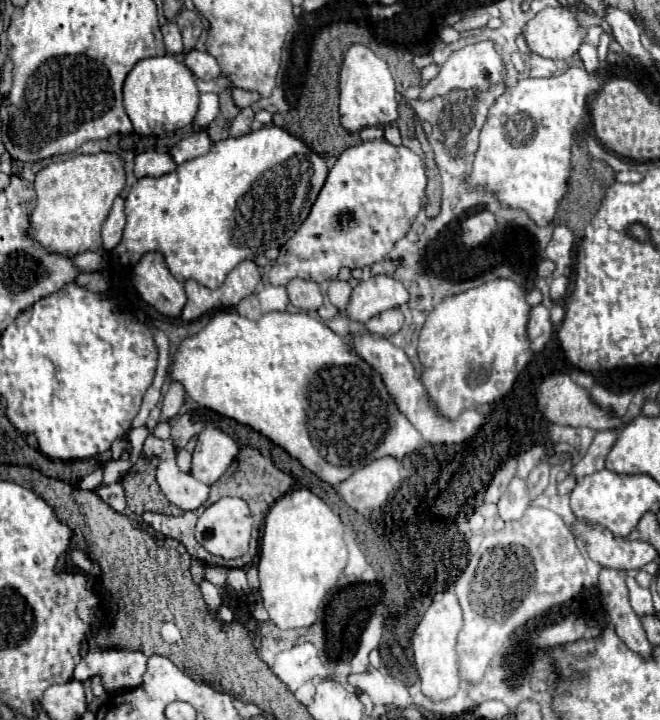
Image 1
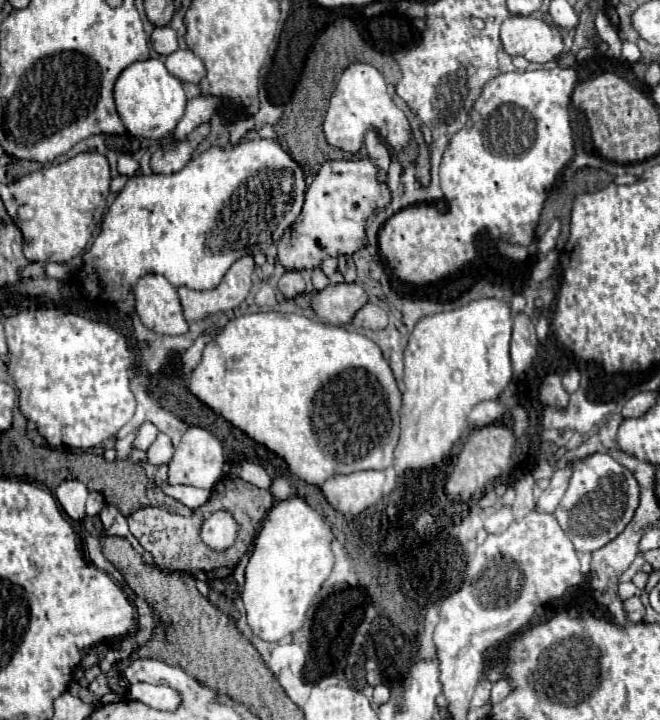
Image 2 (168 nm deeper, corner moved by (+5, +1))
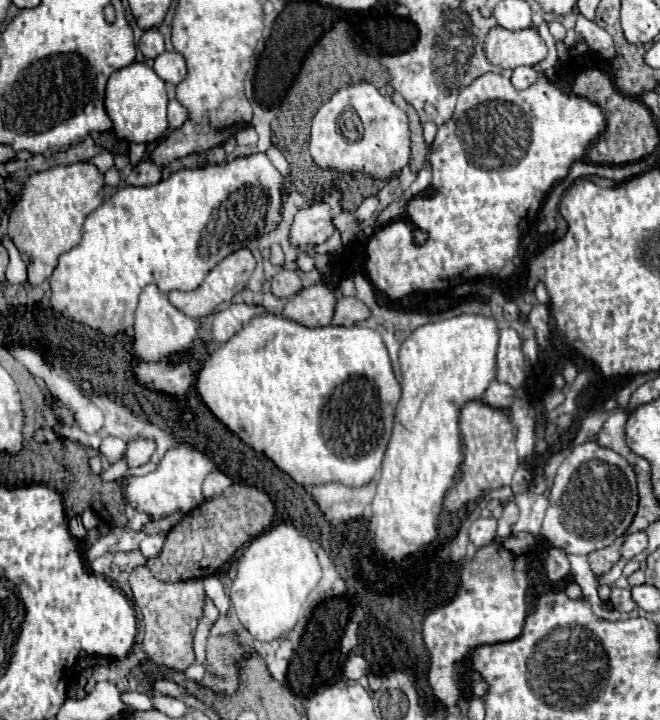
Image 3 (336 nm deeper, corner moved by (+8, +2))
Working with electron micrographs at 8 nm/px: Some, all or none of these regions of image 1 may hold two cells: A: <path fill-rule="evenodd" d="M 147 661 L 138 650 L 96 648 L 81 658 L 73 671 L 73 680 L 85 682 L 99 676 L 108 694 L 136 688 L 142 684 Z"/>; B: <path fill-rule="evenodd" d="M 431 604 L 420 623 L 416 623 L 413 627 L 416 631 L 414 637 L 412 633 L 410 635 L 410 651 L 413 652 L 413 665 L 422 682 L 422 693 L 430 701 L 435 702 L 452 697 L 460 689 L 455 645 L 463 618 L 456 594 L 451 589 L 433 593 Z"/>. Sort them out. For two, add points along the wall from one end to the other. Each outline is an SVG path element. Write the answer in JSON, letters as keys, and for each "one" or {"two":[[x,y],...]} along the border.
{"A":"one","B":"one"}

